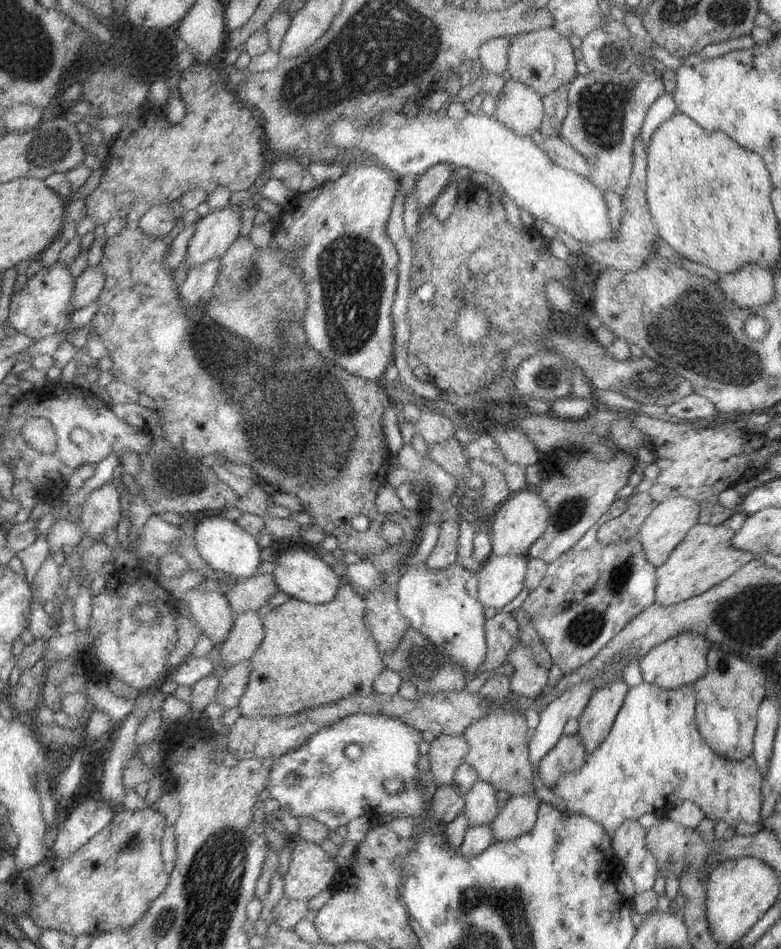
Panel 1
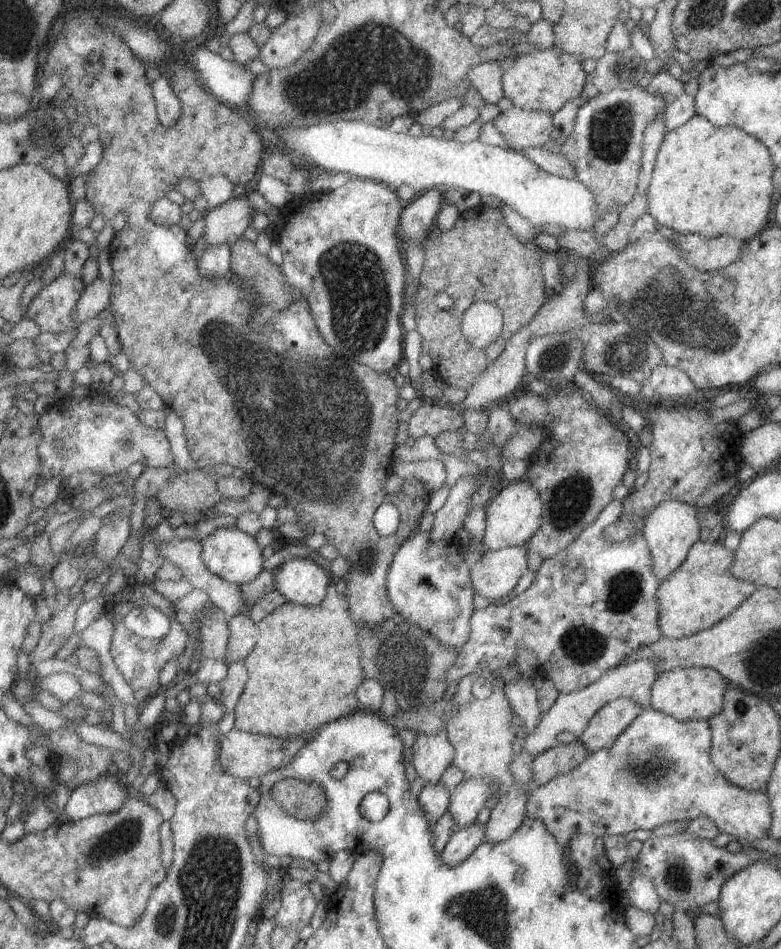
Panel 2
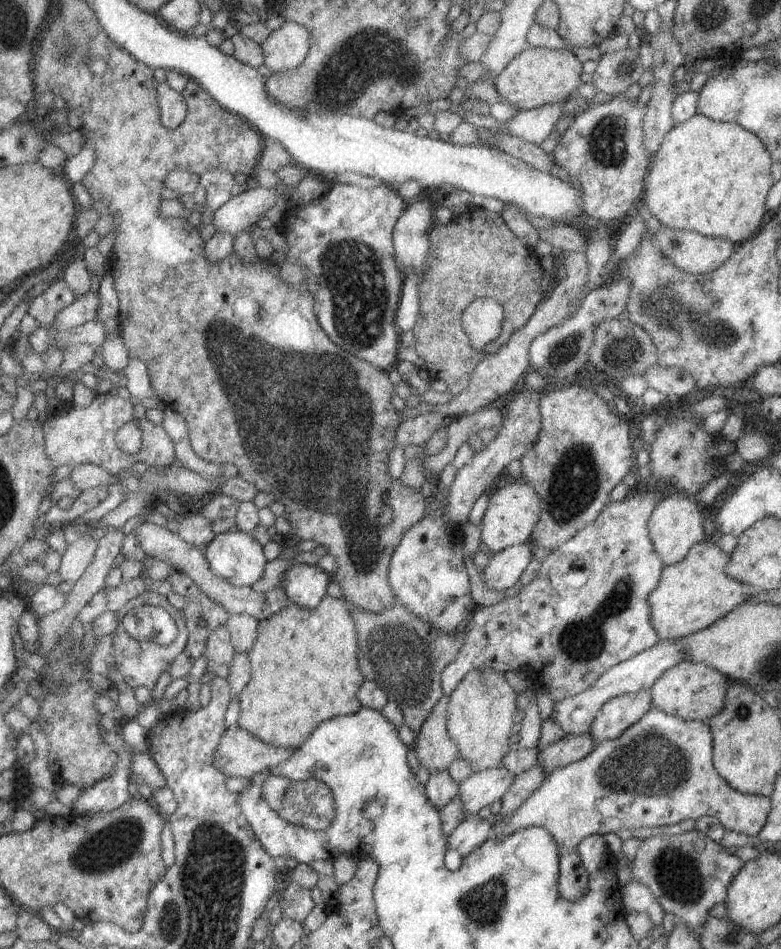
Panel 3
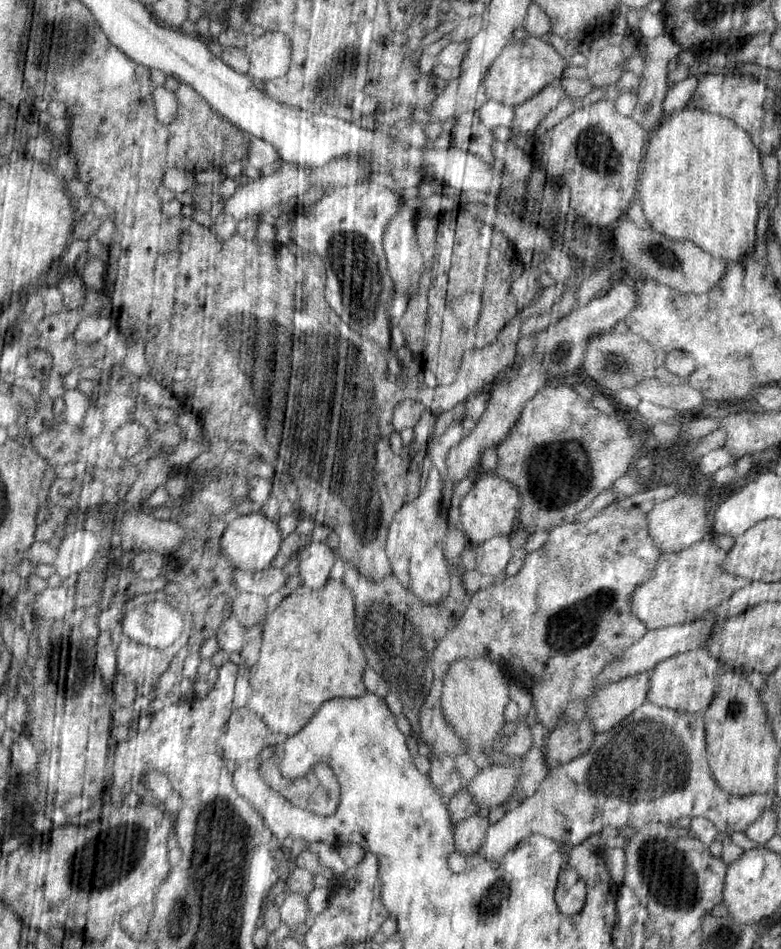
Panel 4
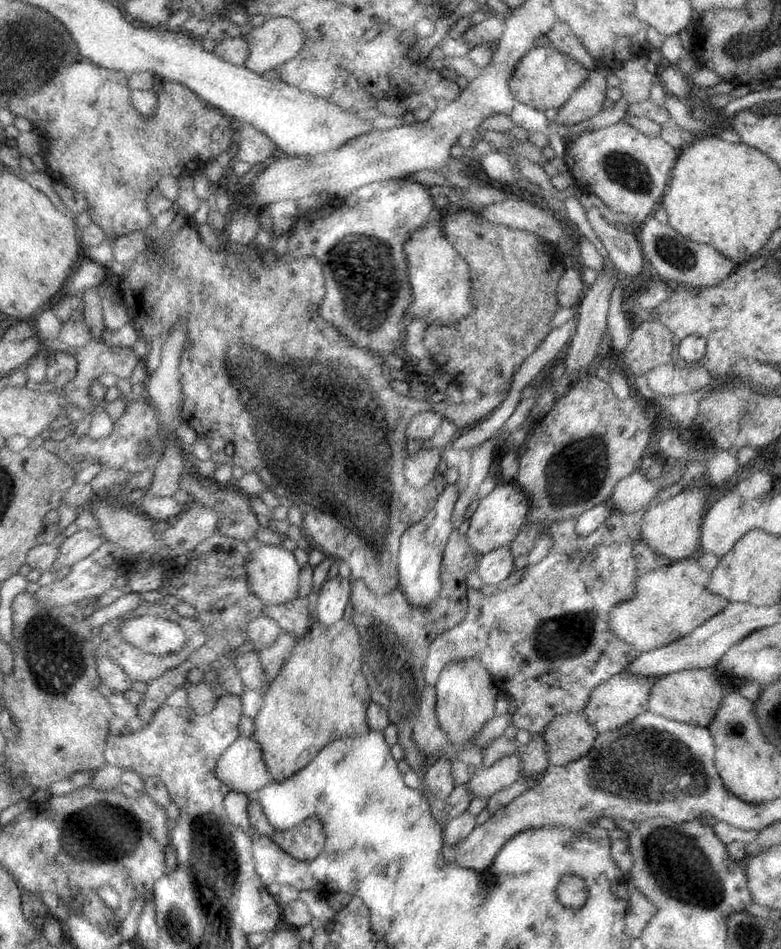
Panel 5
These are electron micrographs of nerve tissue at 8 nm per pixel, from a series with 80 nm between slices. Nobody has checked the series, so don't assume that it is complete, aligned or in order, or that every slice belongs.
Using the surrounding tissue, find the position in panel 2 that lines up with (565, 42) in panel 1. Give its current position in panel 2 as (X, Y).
(574, 64)

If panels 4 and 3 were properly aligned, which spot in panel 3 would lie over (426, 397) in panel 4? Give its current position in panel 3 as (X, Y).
(434, 411)

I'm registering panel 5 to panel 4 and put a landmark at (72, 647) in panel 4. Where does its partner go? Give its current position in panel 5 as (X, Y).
(56, 640)

